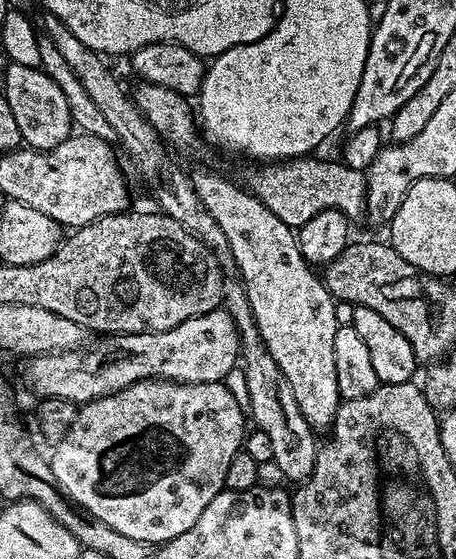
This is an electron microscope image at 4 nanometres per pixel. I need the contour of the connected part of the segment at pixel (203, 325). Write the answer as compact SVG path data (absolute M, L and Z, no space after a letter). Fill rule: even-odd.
M216 309L193 317L189 321L181 321L173 329L161 331L143 331L141 334L105 335L97 349L76 349L59 351L44 355L32 356L28 360L25 373L29 385L38 394L38 398L55 397L69 400L76 405L82 405L95 399L120 392L121 389L135 384L139 380L162 378L173 380L175 383L209 384L226 380L240 356L239 337L229 313Z

